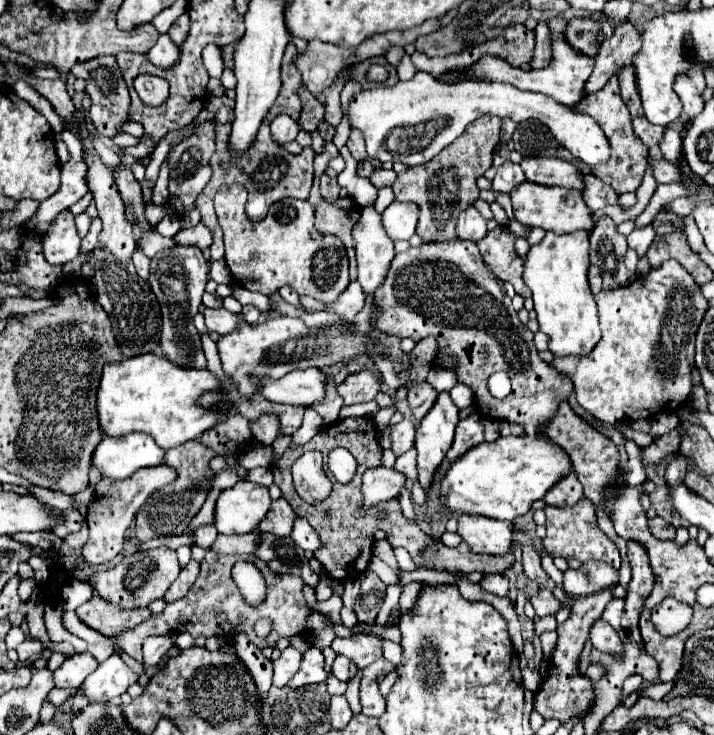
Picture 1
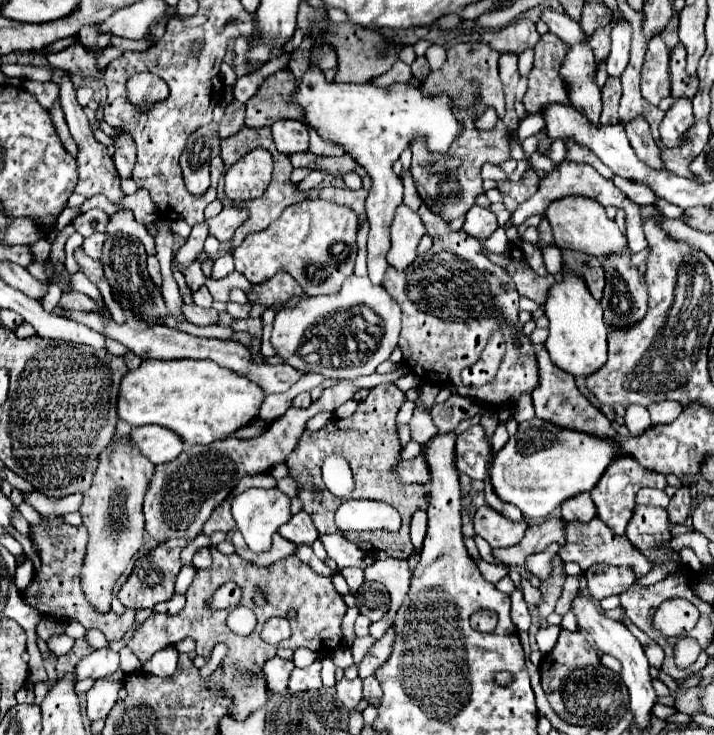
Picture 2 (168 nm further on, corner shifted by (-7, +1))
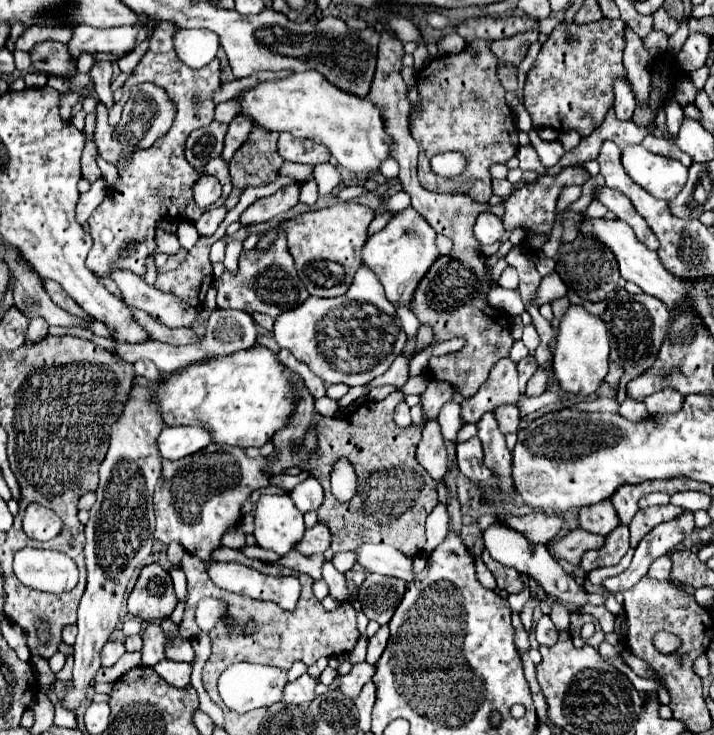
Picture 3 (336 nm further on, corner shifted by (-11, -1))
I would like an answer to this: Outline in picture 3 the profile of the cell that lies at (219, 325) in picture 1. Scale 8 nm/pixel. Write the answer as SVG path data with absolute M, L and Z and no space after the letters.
M115 271L111 279L117 283L123 301L129 307L149 313L155 321L167 327L191 327L197 319L197 311L191 311L191 307L187 307L181 299L171 293L157 291L131 271Z

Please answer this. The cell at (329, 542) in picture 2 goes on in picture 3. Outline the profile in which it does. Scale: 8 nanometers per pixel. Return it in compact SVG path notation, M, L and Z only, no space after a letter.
M361 545L357 549L357 561L369 573L381 573L389 577L405 579L407 583L415 579L413 575L413 559L399 553L395 547L389 545Z

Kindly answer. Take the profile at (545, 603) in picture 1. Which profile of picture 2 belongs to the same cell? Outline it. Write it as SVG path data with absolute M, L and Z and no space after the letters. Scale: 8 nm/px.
M523 579L523 597L525 597L525 603L527 605L533 605L533 607L537 607L541 601L543 601L543 595L541 595L541 589L537 589L537 587L533 587L527 579Z

